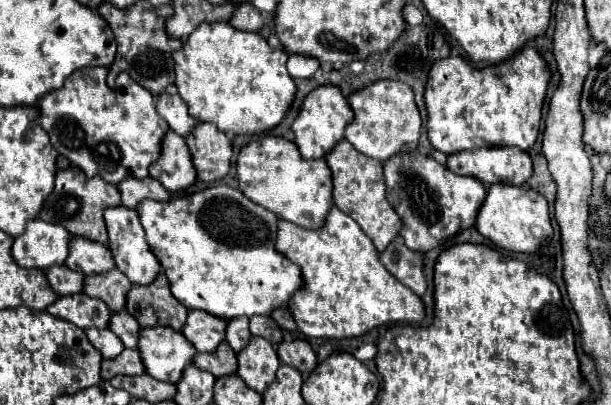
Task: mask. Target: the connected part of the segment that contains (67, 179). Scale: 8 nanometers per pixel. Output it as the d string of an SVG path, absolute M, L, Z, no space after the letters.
M69 167L65 171L59 169L59 173L55 177L55 193L51 193L51 197L47 197L39 219L63 225L75 237L85 237L85 239L109 245L103 213L105 213L105 209L117 207L117 205L121 205L121 191L117 185L109 185L101 177L87 179L79 167Z

